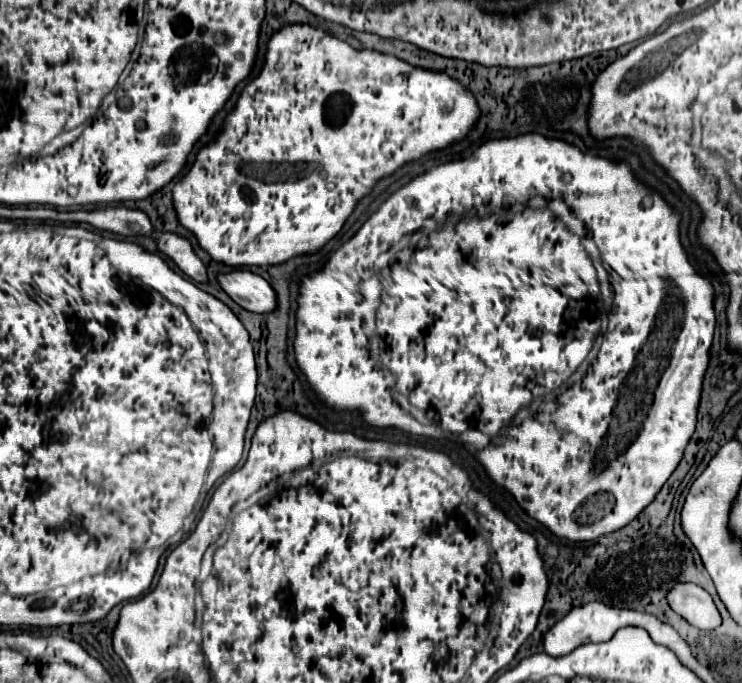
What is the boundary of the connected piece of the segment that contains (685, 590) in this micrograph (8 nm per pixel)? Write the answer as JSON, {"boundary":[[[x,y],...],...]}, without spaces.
{"boundary":[[[676,583],[666,593],[666,601],[674,613],[698,629],[716,629],[722,621],[712,597],[694,583]]]}

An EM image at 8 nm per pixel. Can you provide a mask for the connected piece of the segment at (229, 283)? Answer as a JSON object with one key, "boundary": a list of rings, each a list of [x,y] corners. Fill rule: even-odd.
{"boundary":[[[248,269],[222,273],[218,275],[218,283],[228,297],[252,313],[270,313],[276,307],[276,293],[270,283]]]}

